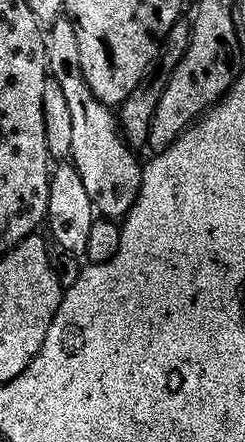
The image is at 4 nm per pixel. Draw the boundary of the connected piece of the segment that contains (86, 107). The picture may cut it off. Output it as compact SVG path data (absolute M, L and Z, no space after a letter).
M60 18L50 28L45 40L49 76L57 82L57 86L61 86L61 94L65 94L65 102L69 102L69 114L73 117L73 150L70 159L81 174L81 182L85 182L85 190L95 204L96 213L103 218L126 218L139 201L144 165L139 165L138 158L131 153L132 145L124 137L118 115L108 105L102 104L85 82L85 74L81 70L81 46L77 46L74 20Z

